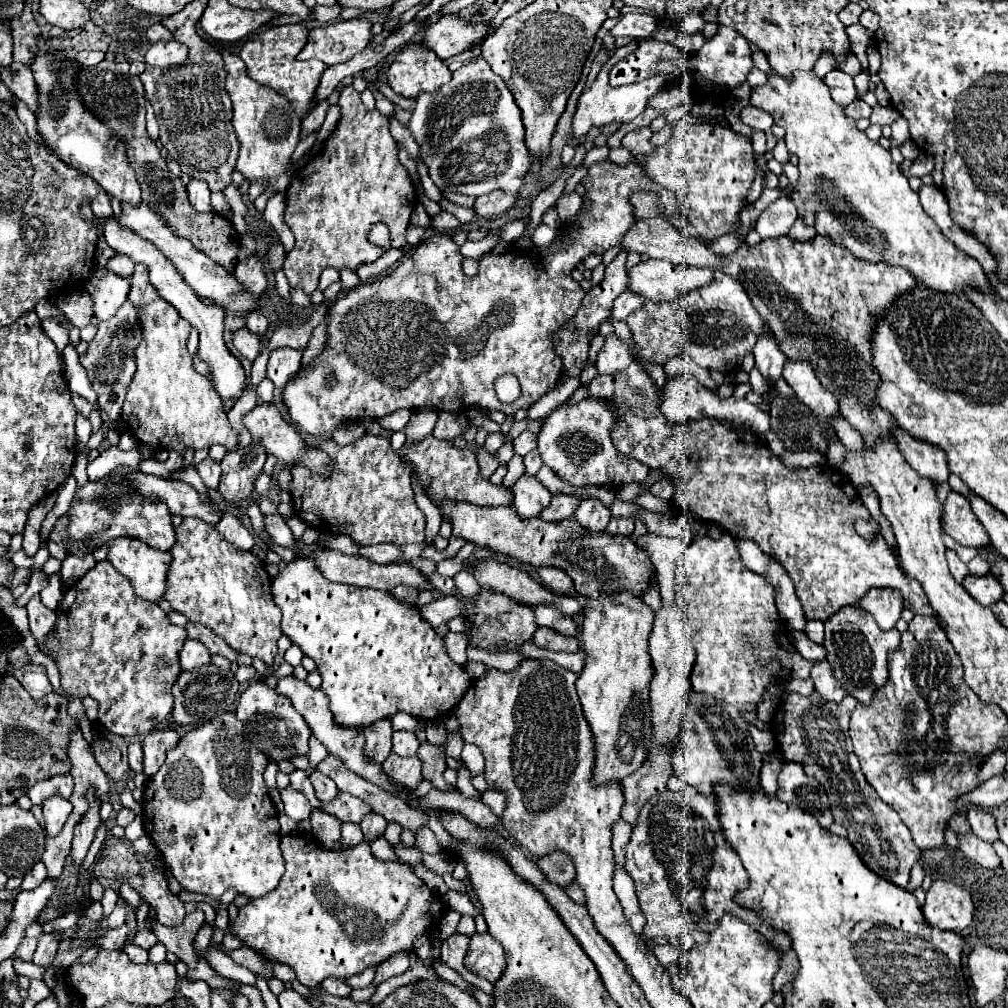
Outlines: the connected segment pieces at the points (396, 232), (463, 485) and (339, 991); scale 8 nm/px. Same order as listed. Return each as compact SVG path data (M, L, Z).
M345 86L341 90L339 106L343 114L335 132L327 138L323 150L317 156L313 156L303 168L293 172L291 184L287 188L285 222L295 234L295 246L287 254L283 270L291 288L303 290L307 296L311 296L317 288L319 274L325 268L357 270L359 266L377 260L385 252L385 248L379 248L373 242L369 242L369 230L377 222L387 224L391 248L401 248L407 242L405 230L409 226L409 216L417 206L415 184L411 182L409 172L397 158L399 144L389 132L389 120L379 110L365 110L361 94L353 86Z
M429 434L419 444L403 446L399 454L405 454L415 464L417 474L421 478L421 486L435 504L439 504L443 498L465 500L475 506L509 506L513 502L513 490L483 478L473 450L457 448L451 440L439 440L433 434Z
M325 978L325 982L321 982L321 988L333 996L349 996L349 992L351 992L351 988L345 984L345 980L339 980L339 978Z

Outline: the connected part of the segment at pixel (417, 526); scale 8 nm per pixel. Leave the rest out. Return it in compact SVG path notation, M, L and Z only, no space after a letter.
M365 434L363 438L347 444L337 446L333 440L321 442L321 448L335 458L335 470L329 478L317 478L303 466L293 466L293 484L291 484L291 498L293 498L293 510L295 514L307 522L309 526L317 528L325 534L347 534L357 544L369 546L369 544L381 544L381 542L395 542L395 544L413 544L413 542L425 542L425 514L417 508L413 500L411 490L411 474L397 458L397 452L391 448L390 441L383 436Z

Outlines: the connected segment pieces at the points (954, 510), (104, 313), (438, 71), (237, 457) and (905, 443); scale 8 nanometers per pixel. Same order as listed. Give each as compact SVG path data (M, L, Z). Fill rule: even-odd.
M951 490L951 496L947 496L943 504L943 520L947 534L957 540L961 546L969 548L985 548L989 546L989 534L973 514L969 500Z
M97 270L89 278L89 284L85 284L85 288L95 302L93 306L95 318L109 320L117 312L117 308L127 300L129 278L117 276L109 270Z
M409 44L401 52L397 52L387 70L389 86L403 98L417 98L421 92L437 92L451 80L451 76L453 72L441 58L437 58L437 54L433 54L431 50L421 50L421 46L417 44Z
M251 442L245 448L235 452L227 452L221 460L221 480L219 494L233 506L241 502L251 502L255 480L263 472L263 464L267 460L267 450L261 444Z
M897 428L897 440L899 440L901 454L911 464L911 468L917 470L917 474L929 478L935 484L947 482L951 472L949 472L947 456L941 448L937 448L929 442L917 440L913 436L907 436L901 428Z

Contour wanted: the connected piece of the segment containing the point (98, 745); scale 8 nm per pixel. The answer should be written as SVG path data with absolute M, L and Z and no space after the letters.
M97 722L91 724L91 732L93 732L93 740L89 742L89 748L93 750L97 764L107 774L107 778L121 780L129 770L129 764L125 762L127 740L123 736L111 734L105 726Z

